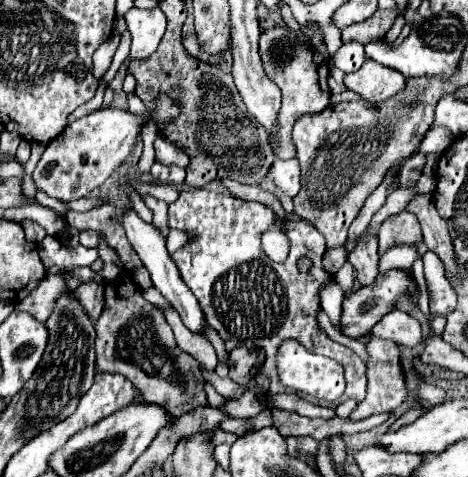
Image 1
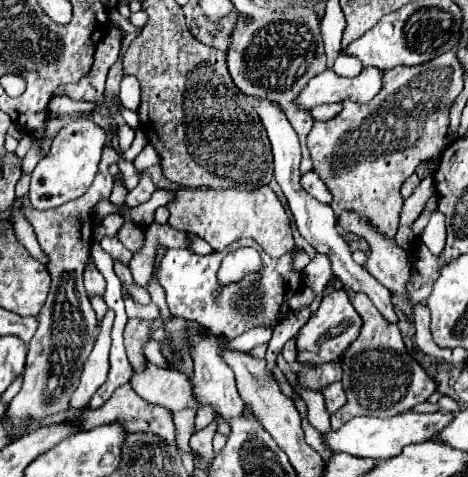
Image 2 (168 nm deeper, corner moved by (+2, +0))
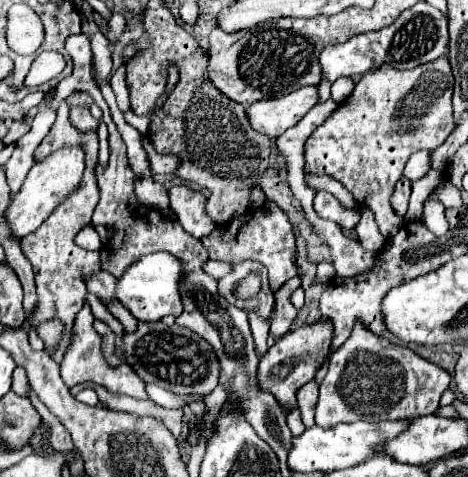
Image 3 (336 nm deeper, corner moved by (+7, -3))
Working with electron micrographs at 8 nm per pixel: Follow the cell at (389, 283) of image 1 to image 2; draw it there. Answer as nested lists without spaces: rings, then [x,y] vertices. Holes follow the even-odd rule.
[[[334,289],[322,299],[318,311],[298,331],[298,361],[316,365],[318,361],[334,361],[342,357],[342,353],[350,347],[350,341],[360,335],[360,329],[362,317],[358,317],[358,311],[354,311],[348,293],[344,289]]]

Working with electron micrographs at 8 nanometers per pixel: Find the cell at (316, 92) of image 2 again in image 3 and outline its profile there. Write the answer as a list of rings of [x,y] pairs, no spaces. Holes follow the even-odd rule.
[[[317,86],[293,90],[287,96],[257,100],[247,108],[247,118],[253,130],[279,138],[285,130],[295,126],[317,104]]]

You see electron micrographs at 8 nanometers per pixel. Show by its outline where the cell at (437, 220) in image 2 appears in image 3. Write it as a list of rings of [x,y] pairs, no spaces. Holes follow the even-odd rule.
[[[431,194],[425,202],[425,208],[423,208],[423,222],[427,224],[427,228],[435,234],[435,236],[443,236],[447,230],[449,230],[449,224],[445,220],[445,214],[443,214],[445,206],[437,200],[435,194]]]

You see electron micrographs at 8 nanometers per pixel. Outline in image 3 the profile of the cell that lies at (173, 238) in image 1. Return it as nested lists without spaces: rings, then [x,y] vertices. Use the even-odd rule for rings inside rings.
[[[209,260],[203,268],[205,268],[205,272],[209,272],[213,278],[223,278],[225,274],[233,272],[233,266],[229,266],[227,262],[217,262],[217,260]]]

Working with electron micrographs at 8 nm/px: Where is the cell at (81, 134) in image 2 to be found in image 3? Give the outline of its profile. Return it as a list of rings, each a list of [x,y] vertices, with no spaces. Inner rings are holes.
[[[61,148],[57,152],[53,152],[49,158],[45,158],[43,162],[35,164],[21,190],[11,194],[9,206],[5,210],[5,220],[9,224],[9,232],[13,238],[23,238],[31,232],[35,232],[49,216],[49,212],[53,212],[53,208],[69,194],[73,192],[73,188],[77,188],[79,180],[81,180],[81,172],[85,168],[85,160],[83,160],[83,152],[81,148]]]

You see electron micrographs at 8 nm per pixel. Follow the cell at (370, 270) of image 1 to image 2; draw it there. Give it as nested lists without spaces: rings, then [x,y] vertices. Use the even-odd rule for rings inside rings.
[[[362,291],[354,295],[354,309],[362,315],[362,331],[360,337],[346,349],[342,355],[344,377],[342,385],[348,395],[348,403],[332,415],[332,429],[340,429],[346,421],[358,415],[372,415],[380,419],[388,419],[412,409],[416,403],[426,401],[434,391],[434,381],[426,375],[426,371],[414,361],[414,357],[406,351],[402,335],[396,325],[384,321],[370,301],[370,297]]]

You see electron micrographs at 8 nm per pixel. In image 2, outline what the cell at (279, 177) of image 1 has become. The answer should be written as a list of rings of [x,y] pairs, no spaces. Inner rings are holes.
[[[314,171],[304,173],[304,175],[300,177],[300,183],[302,183],[304,191],[306,191],[308,195],[312,195],[314,199],[318,199],[320,203],[330,203],[330,201],[332,201],[330,191],[326,189],[326,185],[322,183],[322,179],[320,179]]]

